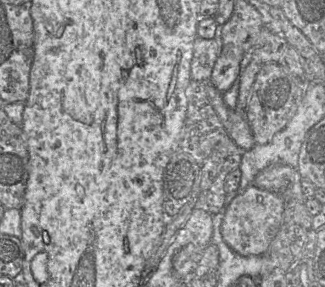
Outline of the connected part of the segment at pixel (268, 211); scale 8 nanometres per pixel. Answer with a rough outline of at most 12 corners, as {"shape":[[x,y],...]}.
{"shape":[[248,186],[227,207],[222,236],[261,256],[281,223],[281,194]]}

